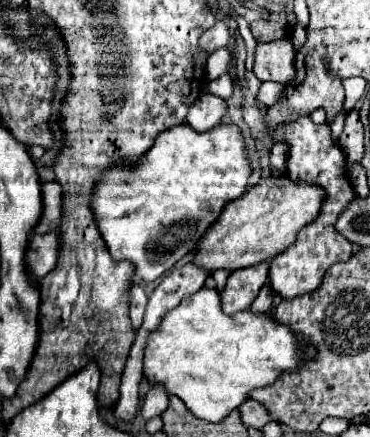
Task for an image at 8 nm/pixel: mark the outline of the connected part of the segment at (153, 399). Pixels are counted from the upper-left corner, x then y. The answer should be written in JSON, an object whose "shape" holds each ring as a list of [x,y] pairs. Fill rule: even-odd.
{"shape":[[[150,384],[148,392],[142,396],[142,416],[144,420],[150,420],[154,416],[162,416],[162,412],[168,408],[166,390],[160,384]]]}

